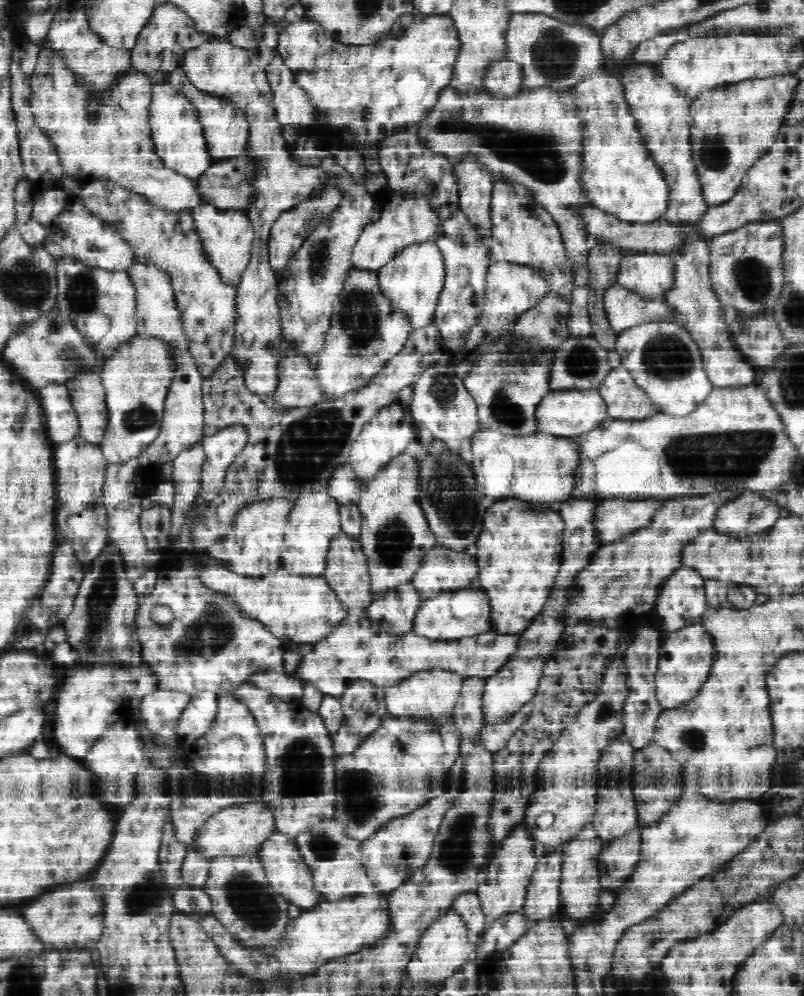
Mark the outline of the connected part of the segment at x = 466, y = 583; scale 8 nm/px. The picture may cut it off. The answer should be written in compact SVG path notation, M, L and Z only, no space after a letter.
M440 545L432 547L411 580L420 591L420 596L423 599L432 598L437 595L436 592L460 590L475 585L479 564L472 554Z

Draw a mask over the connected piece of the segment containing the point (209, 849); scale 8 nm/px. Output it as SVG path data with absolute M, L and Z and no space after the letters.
M262 800L224 807L211 814L197 828L198 832L189 849L206 856L208 860L217 856L250 856L260 851L258 848L272 836L274 829L274 815Z

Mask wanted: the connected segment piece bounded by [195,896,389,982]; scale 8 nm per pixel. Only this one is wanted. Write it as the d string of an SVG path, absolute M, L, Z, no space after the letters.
M360 896L360 898L344 898L335 902L321 900L318 906L304 912L298 918L289 919L286 930L272 947L256 947L244 944L228 931L213 914L204 913L195 915L203 926L206 934L218 947L219 953L228 960L230 966L238 970L238 974L246 980L298 980L314 970L321 968L328 960L346 954L358 952L366 944L376 942L387 930L389 923L388 902L384 898Z

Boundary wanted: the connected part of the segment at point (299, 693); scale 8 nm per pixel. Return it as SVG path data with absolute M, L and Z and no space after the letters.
M276 671L258 672L248 682L270 691L284 701L301 701L305 698L305 690L300 679L294 679Z

